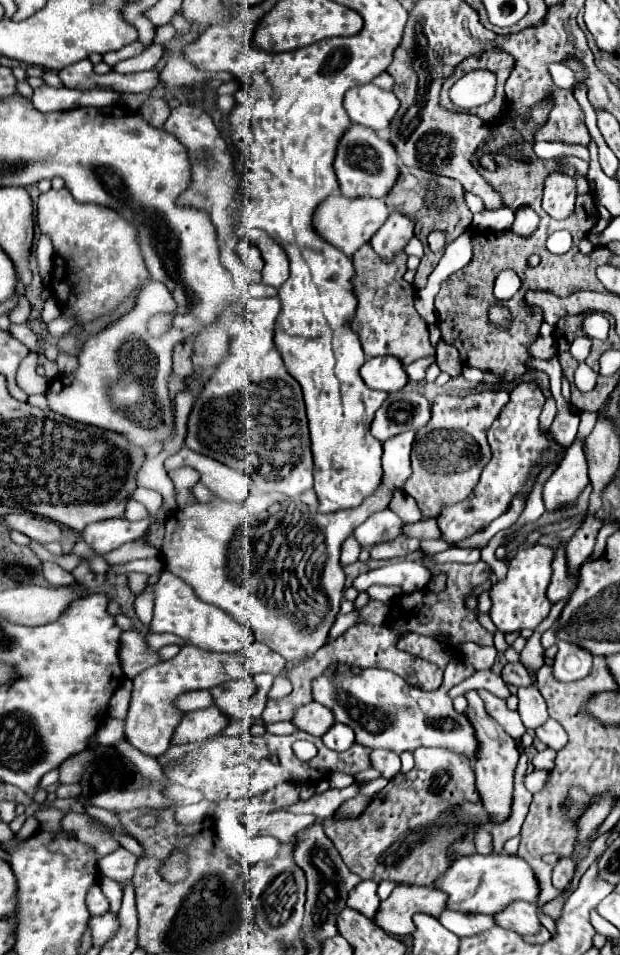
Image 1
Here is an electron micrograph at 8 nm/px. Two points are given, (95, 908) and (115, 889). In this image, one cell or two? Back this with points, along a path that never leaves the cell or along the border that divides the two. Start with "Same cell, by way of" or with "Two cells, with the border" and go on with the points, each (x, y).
Two cells, with the border (100, 885), (103, 894), (107, 897), (107, 900), (109, 901), (109, 911)

